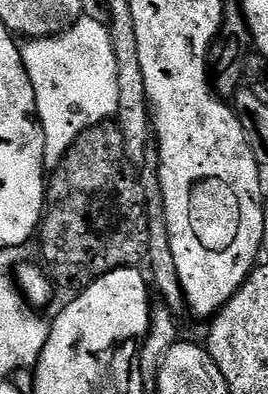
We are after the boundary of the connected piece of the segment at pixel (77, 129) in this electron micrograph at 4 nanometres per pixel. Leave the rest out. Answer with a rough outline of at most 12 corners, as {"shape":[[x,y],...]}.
{"shape":[[110,29],[27,39],[46,162],[118,115]]}

